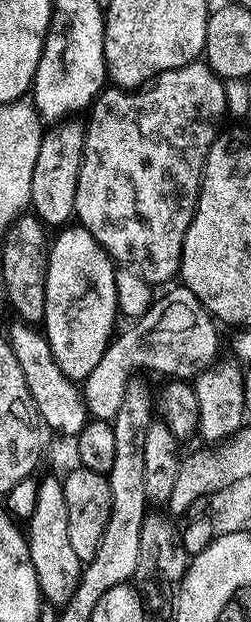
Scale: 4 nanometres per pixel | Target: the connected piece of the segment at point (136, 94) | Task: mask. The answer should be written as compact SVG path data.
M196 59L189 62L188 65L160 73L150 84L138 91L124 92L118 87L104 88L103 92L95 98L90 106L89 114L91 113L91 118L86 118L85 121L83 162L77 179L74 216L77 218L78 224L86 228L90 235L93 235L93 239L97 241L108 256L116 262L121 261L119 263L138 271L150 285L163 283L180 272L185 235L193 223L195 209L199 205L199 187L203 184L203 168L207 165L207 156L211 150L211 145L220 132L219 120L222 119L223 112L227 109L227 93L223 90L223 85L224 82L208 67L206 60Z

